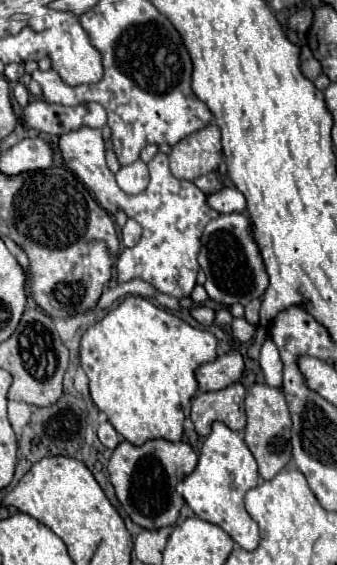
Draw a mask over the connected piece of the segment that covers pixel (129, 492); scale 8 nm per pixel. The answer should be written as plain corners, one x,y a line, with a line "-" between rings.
155,439
147,441
143,447
135,447
129,441
121,441
113,449
107,471
109,481
115,487
117,499
121,501
125,513
133,519
133,523
141,525
143,529
155,529
155,527
159,529
177,523
185,499
175,491
175,487
195,467
197,467
197,453
187,441
171,443
165,439

